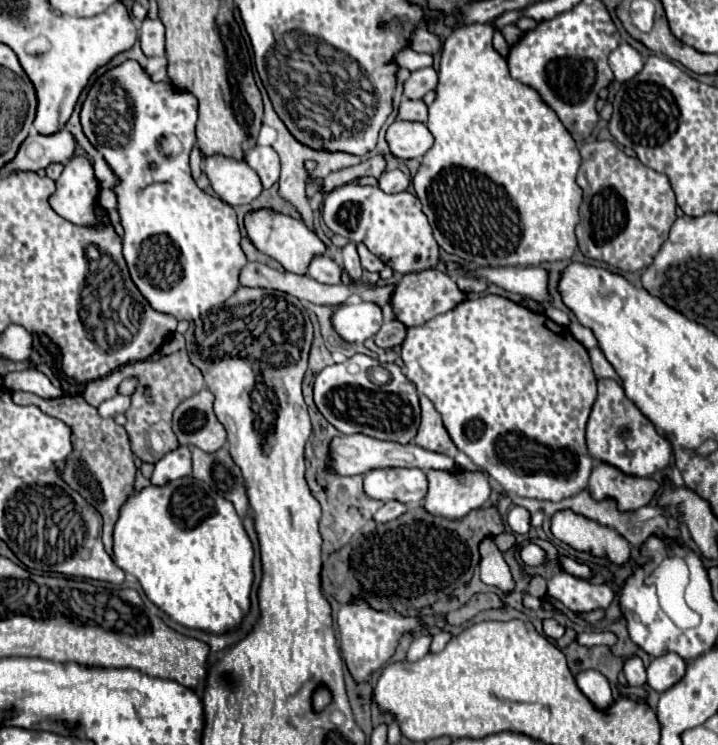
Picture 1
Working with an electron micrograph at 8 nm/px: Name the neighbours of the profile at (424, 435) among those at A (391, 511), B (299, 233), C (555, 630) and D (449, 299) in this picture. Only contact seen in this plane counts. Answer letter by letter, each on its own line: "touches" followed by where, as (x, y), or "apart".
A: apart
B: apart
C: apart
D: apart

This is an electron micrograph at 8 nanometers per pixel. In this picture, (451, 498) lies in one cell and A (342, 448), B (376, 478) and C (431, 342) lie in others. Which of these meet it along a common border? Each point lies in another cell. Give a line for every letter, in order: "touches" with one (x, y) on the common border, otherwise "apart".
A: touches (439, 470)
B: touches (427, 486)
C: touches (483, 470)

